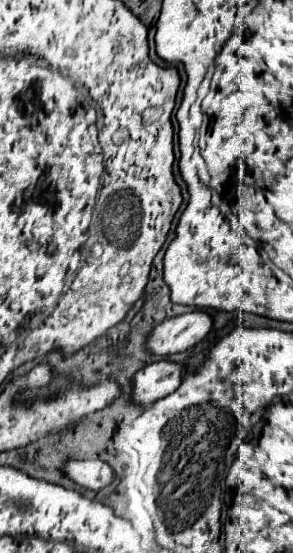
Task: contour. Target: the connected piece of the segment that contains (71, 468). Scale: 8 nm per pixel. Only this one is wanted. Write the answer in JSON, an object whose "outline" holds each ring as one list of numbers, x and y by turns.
{"outline":[[67,461,63,467,65,475,71,477,77,485,99,491,113,481,113,469,105,461]]}

